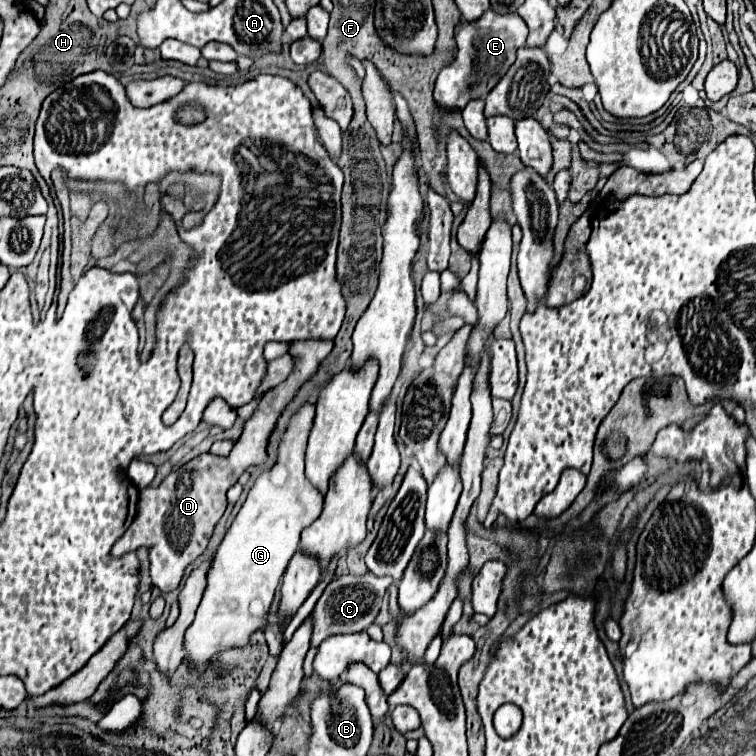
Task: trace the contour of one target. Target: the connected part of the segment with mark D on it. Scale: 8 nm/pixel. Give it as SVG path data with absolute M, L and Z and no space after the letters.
M302 340L294 342L294 350L298 354L296 370L276 388L268 390L264 394L264 400L260 402L254 416L244 424L242 436L238 438L236 446L228 456L216 456L216 454L200 454L168 474L158 488L144 488L138 502L138 516L130 524L130 528L118 538L116 546L112 546L112 556L124 556L126 552L136 550L138 546L148 548L150 558L150 578L152 584L158 586L162 592L172 592L180 586L180 580L186 572L186 568L206 550L212 530L216 522L222 518L226 510L226 492L228 488L238 482L240 474L250 468L264 464L268 458L268 442L274 432L274 426L284 412L284 408L292 402L296 392L302 388L304 382L308 382L320 362L330 354L334 342L332 340Z

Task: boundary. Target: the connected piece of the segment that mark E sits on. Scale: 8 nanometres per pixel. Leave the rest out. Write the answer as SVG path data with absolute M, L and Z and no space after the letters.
M486 10L474 22L460 22L456 26L458 52L452 64L444 66L434 88L434 98L446 108L464 108L472 98L486 98L496 82L506 74L516 60L516 50L526 44L526 22L518 14L496 14Z

